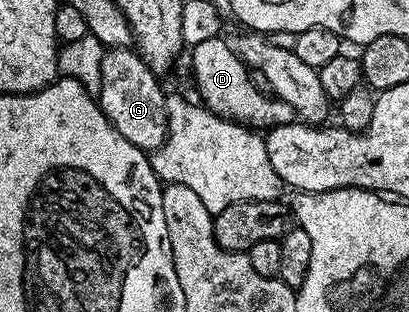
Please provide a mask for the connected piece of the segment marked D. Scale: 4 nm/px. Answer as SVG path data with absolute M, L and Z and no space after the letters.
M220 35L192 45L191 68L199 92L198 99L216 116L236 123L248 124L259 130L270 130L277 125L298 121L293 106L274 95L261 92L253 86L250 69L236 54L234 47Z

